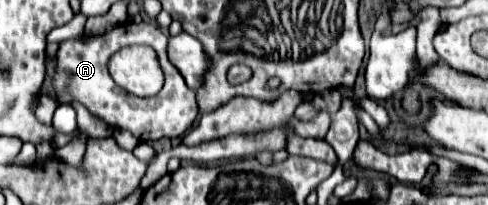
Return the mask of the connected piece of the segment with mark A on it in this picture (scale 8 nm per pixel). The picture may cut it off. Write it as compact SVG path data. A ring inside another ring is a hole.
M121 23L113 27L109 33L99 37L83 37L83 39L69 39L61 43L61 49L57 51L57 69L55 75L61 75L55 81L55 91L69 91L63 93L63 101L71 103L73 99L83 103L91 115L103 119L113 129L127 129L131 131L139 141L157 141L157 139L175 139L183 137L185 131L193 125L197 119L197 101L195 91L183 83L183 77L179 71L169 63L165 49L167 49L167 35L155 25L155 23ZM127 45L149 45L155 49L159 63L163 65L165 73L165 85L163 89L153 97L137 97L127 93L125 89L117 87L117 83L111 79L107 63L113 53Z

